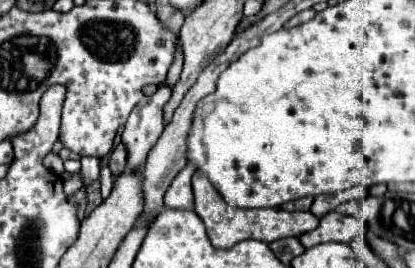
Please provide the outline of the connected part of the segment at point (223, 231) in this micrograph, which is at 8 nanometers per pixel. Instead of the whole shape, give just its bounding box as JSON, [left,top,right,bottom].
[193,171,319,249]

